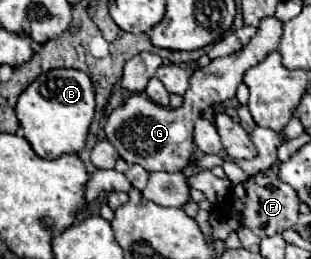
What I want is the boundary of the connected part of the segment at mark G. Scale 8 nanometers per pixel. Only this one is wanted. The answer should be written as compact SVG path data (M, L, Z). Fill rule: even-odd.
M265 17L259 25L257 35L251 39L251 43L241 49L239 53L233 53L229 57L219 57L213 59L207 67L197 69L191 75L191 87L183 95L183 105L179 109L169 109L169 107L159 107L153 103L145 93L135 93L131 95L121 107L117 107L107 123L105 123L105 135L117 149L117 153L129 163L139 163L145 167L149 173L153 171L181 171L183 167L189 165L191 153L193 153L193 123L201 115L203 107L211 107L215 103L225 103L235 97L235 91L243 79L243 73L263 61L271 51L279 47L281 41L281 21L275 17Z

